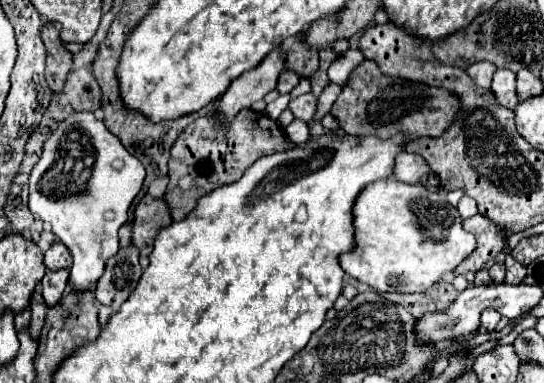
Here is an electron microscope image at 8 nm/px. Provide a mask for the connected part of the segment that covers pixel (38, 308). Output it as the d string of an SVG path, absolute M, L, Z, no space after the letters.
M37 284L33 296L31 296L31 324L29 324L29 332L33 338L39 338L39 332L41 332L41 324L45 322L45 314L47 314L47 304L41 296L41 286Z

